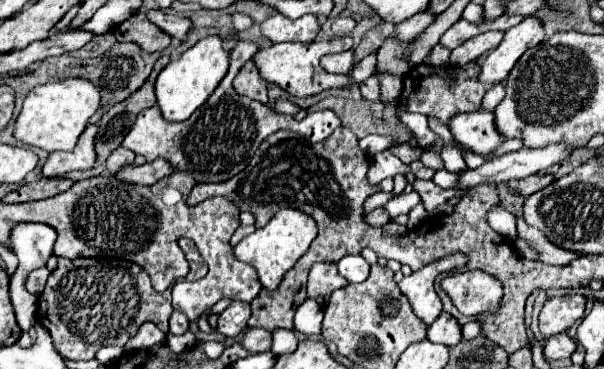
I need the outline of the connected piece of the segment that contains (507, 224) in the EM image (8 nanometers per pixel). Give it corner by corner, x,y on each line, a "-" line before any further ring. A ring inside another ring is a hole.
498,205
498,209
492,209
492,213
488,213
488,223
492,225
492,229
496,229
506,239
514,241
518,237
518,233
516,233
516,219
502,205

